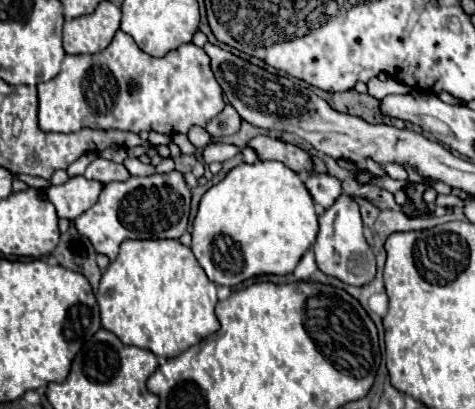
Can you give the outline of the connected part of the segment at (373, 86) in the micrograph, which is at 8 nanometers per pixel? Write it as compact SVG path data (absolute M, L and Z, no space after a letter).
M372 78L372 80L366 82L366 86L368 86L368 94L374 96L374 98L378 98L378 100L382 100L388 94L408 94L410 92L410 88L406 84L396 82L394 78L388 78L388 80Z

